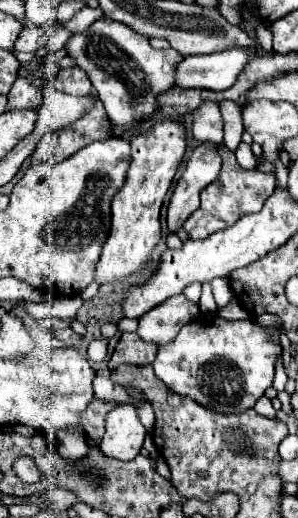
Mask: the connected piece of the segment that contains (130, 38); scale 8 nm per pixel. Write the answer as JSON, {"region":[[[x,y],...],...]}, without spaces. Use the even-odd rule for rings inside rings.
{"region":[[[100,18],[86,32],[72,34],[66,42],[66,50],[76,58],[76,66],[86,70],[96,94],[100,96],[106,114],[114,126],[136,126],[158,110],[158,96],[174,86],[176,66],[184,60],[176,50],[154,50],[146,44],[146,36],[140,36],[130,26]]]}

